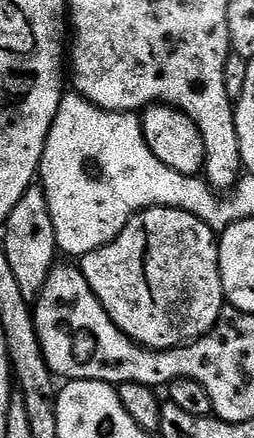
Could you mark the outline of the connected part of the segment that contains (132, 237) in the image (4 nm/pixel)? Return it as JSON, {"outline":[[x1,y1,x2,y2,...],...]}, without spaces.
{"outline":[[148,210,134,215,112,243,84,256,79,266,91,285,93,296,127,338,150,351,169,351,200,339,222,318,221,306,224,308,227,300,217,260,218,242,212,228,189,213]]}

